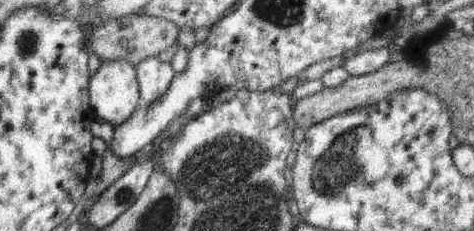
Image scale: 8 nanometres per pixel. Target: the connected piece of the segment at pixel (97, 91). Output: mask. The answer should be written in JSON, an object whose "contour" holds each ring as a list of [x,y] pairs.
{"contour":[[[109,60],[103,62],[89,80],[89,103],[96,116],[114,126],[124,122],[141,105],[140,89],[134,64],[127,60]]]}

